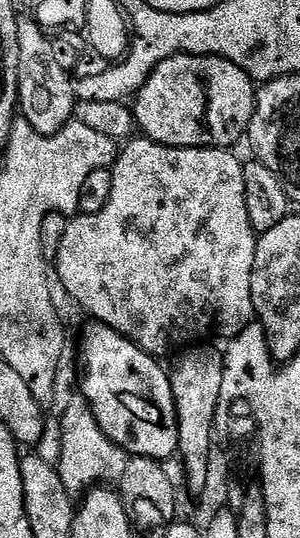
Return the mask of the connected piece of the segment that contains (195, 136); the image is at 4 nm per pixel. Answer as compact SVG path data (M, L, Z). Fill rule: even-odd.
M178 53L163 61L135 94L134 116L139 132L159 145L231 150L247 134L257 104L257 82L242 67L224 57Z

